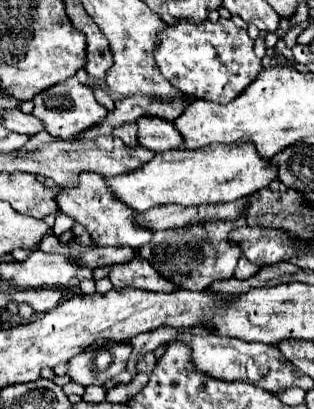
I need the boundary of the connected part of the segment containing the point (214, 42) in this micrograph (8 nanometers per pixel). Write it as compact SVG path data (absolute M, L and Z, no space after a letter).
M220 18L216 24L204 22L204 26L192 26L188 22L168 26L160 38L160 46L156 48L156 62L160 66L160 72L184 94L220 104L232 102L240 94L240 90L244 90L244 86L248 86L262 70L262 60L254 54L254 42L248 32L226 18Z

